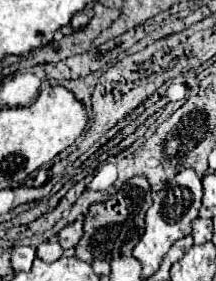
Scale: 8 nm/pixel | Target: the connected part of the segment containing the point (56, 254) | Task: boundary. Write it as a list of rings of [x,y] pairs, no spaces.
[[[50,240],[50,242],[40,244],[38,250],[36,250],[36,256],[38,256],[40,260],[44,260],[44,262],[54,262],[54,260],[58,260],[62,254],[64,254],[64,250],[62,250],[62,246],[60,246],[56,240]]]

